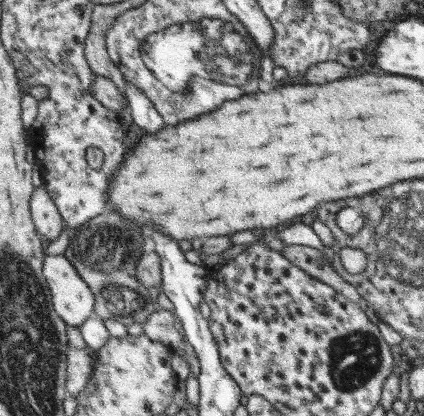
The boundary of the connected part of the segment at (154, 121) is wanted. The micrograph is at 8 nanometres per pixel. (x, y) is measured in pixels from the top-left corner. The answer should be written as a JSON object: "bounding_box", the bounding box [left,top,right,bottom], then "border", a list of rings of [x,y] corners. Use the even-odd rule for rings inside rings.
{"bounding_box":[126,80,164,133],"border":[[[126,80],[126,93],[128,93],[128,99],[130,99],[135,124],[142,129],[146,129],[148,133],[160,131],[164,127],[164,118],[152,103],[148,94],[142,92],[140,88],[136,88],[136,85],[132,84],[130,80]]]}

